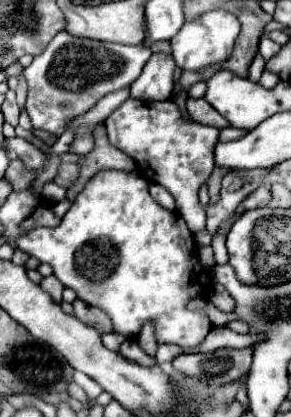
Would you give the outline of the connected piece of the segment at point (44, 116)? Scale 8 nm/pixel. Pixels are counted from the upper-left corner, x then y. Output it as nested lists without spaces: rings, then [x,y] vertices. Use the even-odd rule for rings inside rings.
[[[65,31],[57,33],[47,49],[37,55],[33,63],[23,71],[29,85],[25,107],[33,127],[59,137],[71,119],[87,113],[101,97],[129,87],[139,77],[147,59],[149,47],[145,47],[143,43],[117,45],[71,37]]]

